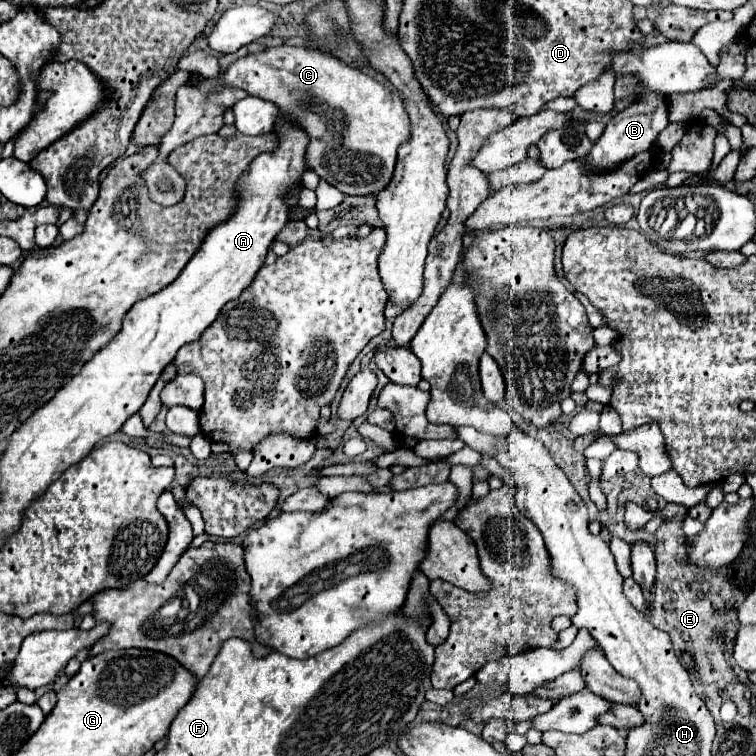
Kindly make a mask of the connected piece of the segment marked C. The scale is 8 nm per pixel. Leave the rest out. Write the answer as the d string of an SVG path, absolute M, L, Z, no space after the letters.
M273 46L255 54L239 58L225 70L225 84L239 86L251 96L269 100L281 108L281 114L289 122L297 122L305 134L311 138L307 144L307 168L327 180L331 186L339 188L349 196L377 194L383 190L393 174L395 156L399 144L409 138L409 118L401 96L371 76L359 72L357 68L345 64L329 52L321 52L309 46Z

